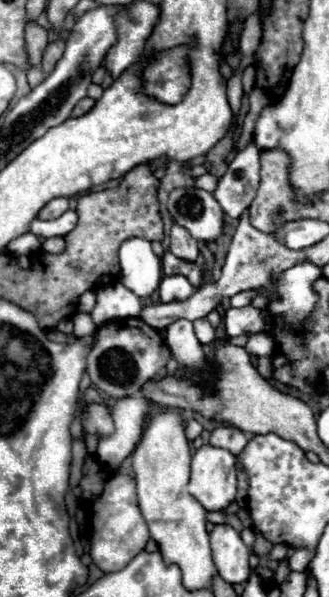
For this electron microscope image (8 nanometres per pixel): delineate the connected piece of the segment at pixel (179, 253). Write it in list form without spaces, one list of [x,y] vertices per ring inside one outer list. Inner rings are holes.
[[[173,224],[173,228],[171,228],[171,252],[185,262],[195,262],[199,256],[199,246],[197,246],[197,240],[193,240],[187,234],[187,230]]]

